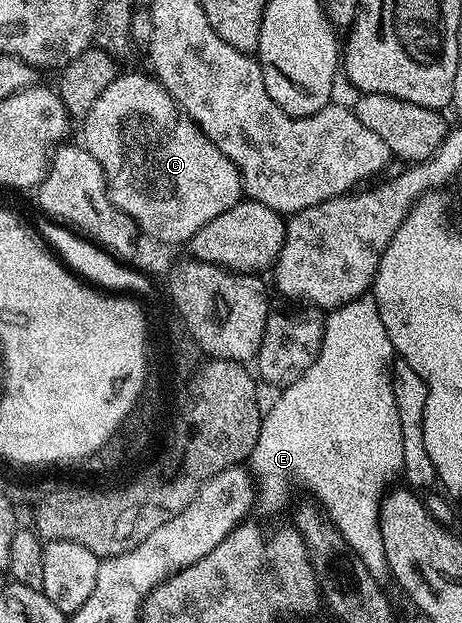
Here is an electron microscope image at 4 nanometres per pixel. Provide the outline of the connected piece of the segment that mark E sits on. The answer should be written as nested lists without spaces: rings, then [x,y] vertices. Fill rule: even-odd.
[[[373,296],[357,297],[352,303],[341,305],[339,309],[331,309],[325,314],[322,346],[312,363],[312,367],[308,367],[308,371],[304,371],[304,375],[300,375],[300,379],[296,379],[296,383],[292,383],[287,389],[281,390],[277,396],[274,406],[270,410],[268,408],[265,410],[260,435],[256,439],[256,447],[250,452],[248,458],[248,469],[256,486],[257,504],[259,506],[262,504],[268,512],[274,513],[277,509],[285,507],[286,500],[290,497],[290,485],[299,485],[300,488],[307,489],[315,497],[313,500],[320,506],[321,512],[329,517],[331,523],[340,531],[340,535],[346,540],[349,549],[364,563],[364,567],[368,567],[370,574],[379,583],[385,582],[390,568],[384,555],[384,539],[380,535],[380,523],[378,522],[382,498],[387,490],[395,484],[394,476],[401,469],[403,475],[406,476],[405,484],[415,491],[429,490],[433,486],[430,484],[435,484],[436,474],[432,467],[432,459],[428,459],[428,447],[424,447],[424,403],[428,403],[428,387],[424,383],[424,379],[420,379],[420,375],[416,375],[416,371],[412,371],[412,367],[408,367],[406,361],[396,360],[394,348],[388,339],[388,331],[384,331],[384,323],[380,319],[380,311],[376,307]],[[393,361],[396,362],[394,378],[390,381],[390,364]]]

